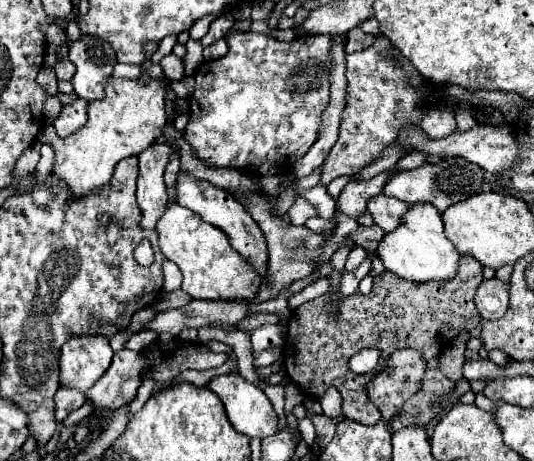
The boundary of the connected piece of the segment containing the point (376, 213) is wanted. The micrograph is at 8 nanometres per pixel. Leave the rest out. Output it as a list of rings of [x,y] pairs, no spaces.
[[[383,193],[371,197],[371,201],[367,203],[367,211],[373,215],[373,221],[383,231],[393,231],[399,225],[399,221],[403,219],[403,215],[407,213],[407,209],[409,209],[407,203],[387,197]]]

